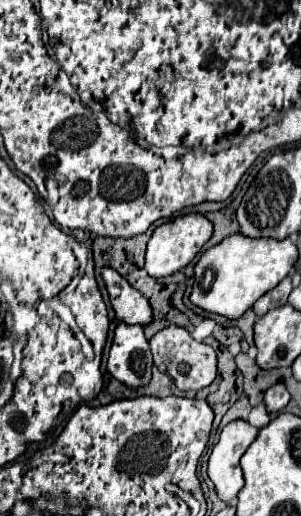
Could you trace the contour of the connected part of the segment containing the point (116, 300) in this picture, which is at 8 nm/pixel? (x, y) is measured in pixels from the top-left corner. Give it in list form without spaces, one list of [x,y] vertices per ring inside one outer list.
[[[107,267],[103,269],[101,277],[107,285],[111,305],[119,321],[127,325],[143,325],[143,327],[153,321],[153,311],[149,301],[135,287],[131,287],[117,271]]]

